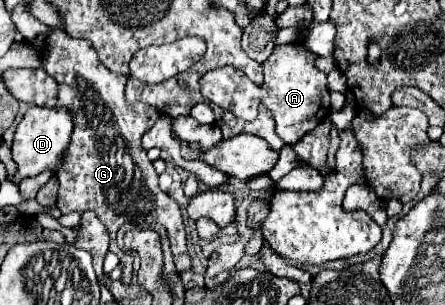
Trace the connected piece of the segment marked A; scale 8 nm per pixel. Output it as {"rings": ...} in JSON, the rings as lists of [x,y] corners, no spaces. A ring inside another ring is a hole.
{"rings":[[[295,42],[295,44],[277,46],[277,50],[273,50],[269,60],[265,60],[263,64],[265,82],[263,82],[263,92],[259,88],[257,100],[271,110],[273,120],[277,124],[275,128],[277,136],[285,144],[295,144],[297,138],[303,138],[309,130],[313,130],[313,126],[317,126],[329,114],[331,104],[327,90],[327,74],[317,70],[315,60],[317,54],[309,52],[303,42]],[[317,112],[319,112],[319,120],[317,120]]]}

